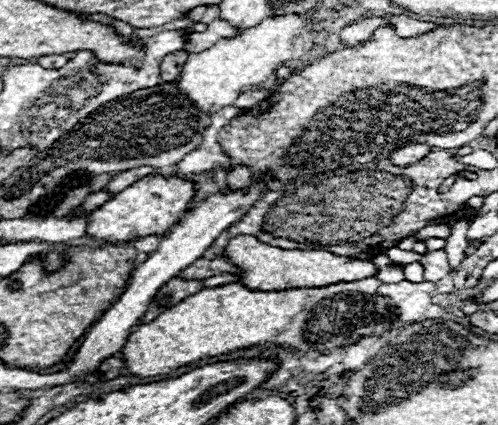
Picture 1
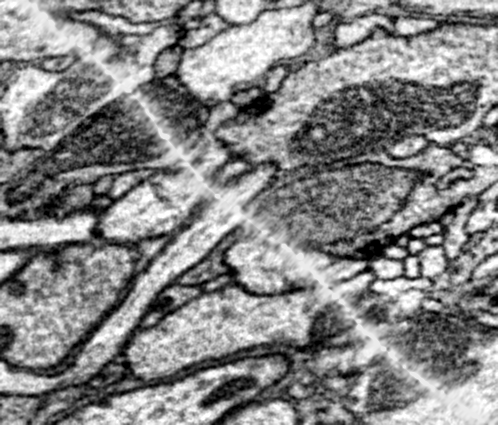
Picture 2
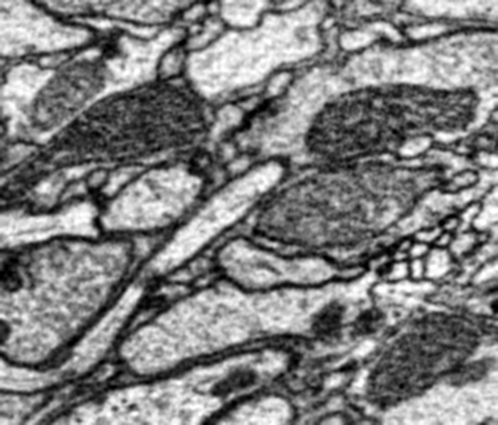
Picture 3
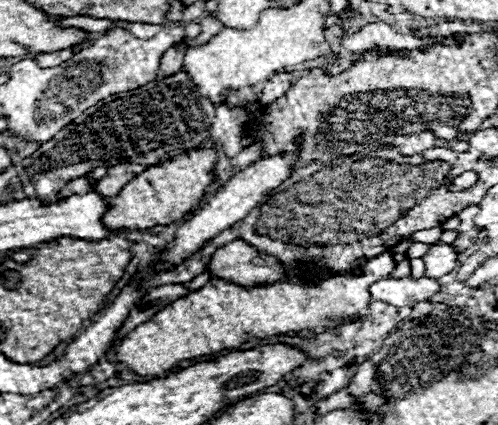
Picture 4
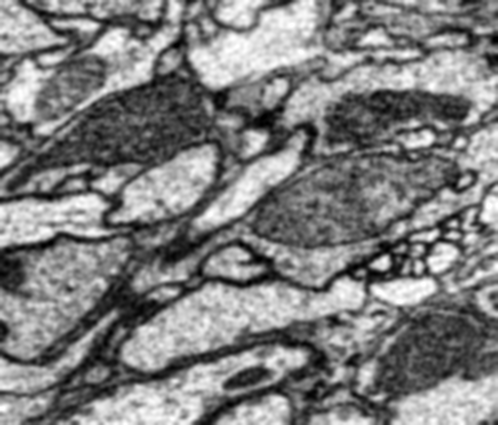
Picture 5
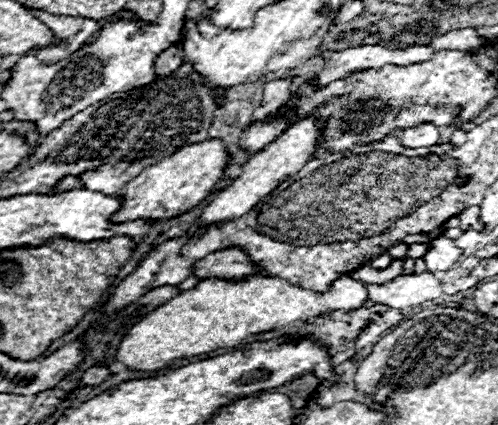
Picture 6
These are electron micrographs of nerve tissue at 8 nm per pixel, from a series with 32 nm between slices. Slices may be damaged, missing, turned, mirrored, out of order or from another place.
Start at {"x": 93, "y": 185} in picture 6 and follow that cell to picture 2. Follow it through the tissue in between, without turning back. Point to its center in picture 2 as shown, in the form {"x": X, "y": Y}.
{"x": 123, "y": 182}

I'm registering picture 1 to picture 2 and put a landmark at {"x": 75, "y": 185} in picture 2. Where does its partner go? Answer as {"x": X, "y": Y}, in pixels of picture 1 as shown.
{"x": 71, "y": 182}

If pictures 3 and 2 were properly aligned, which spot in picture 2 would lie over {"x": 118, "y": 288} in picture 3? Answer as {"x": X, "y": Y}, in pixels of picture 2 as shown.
{"x": 122, "y": 291}

